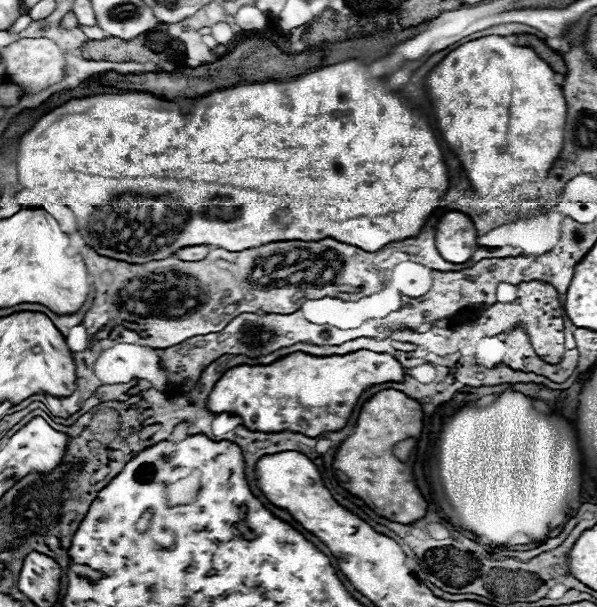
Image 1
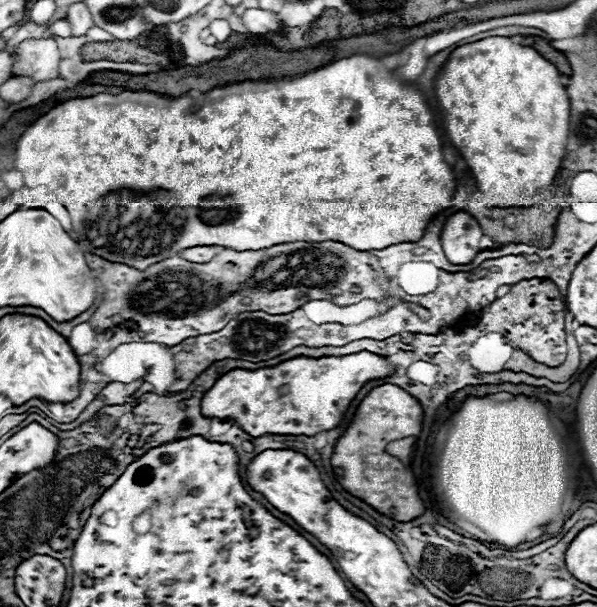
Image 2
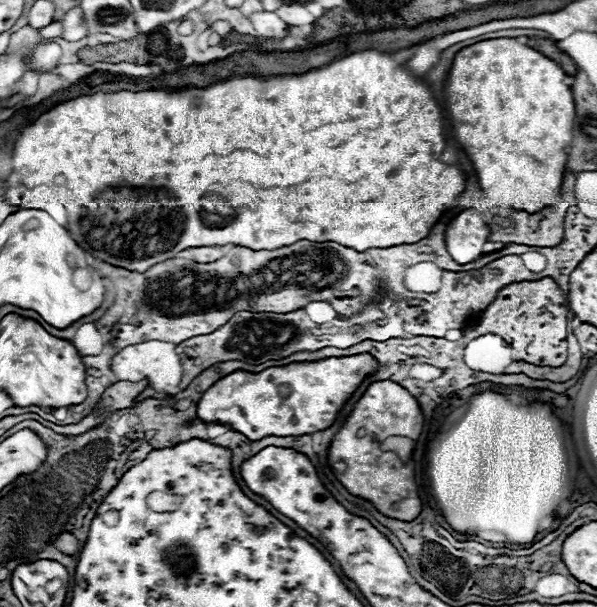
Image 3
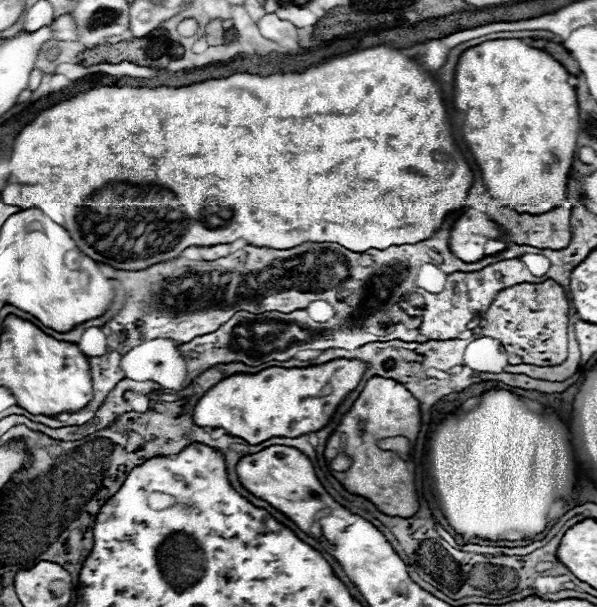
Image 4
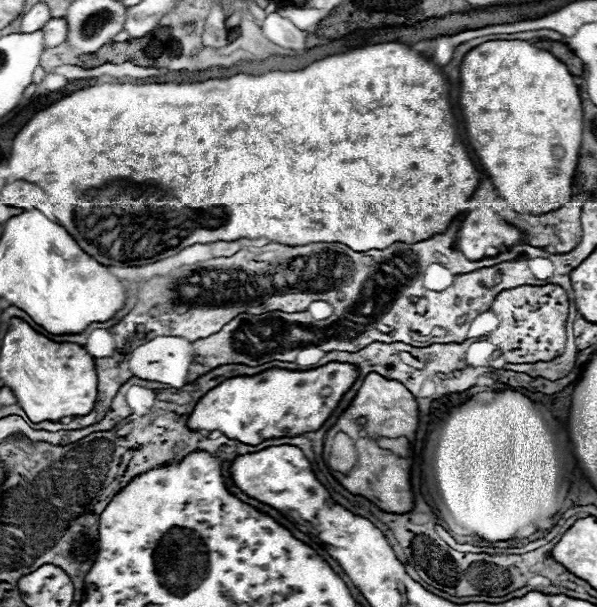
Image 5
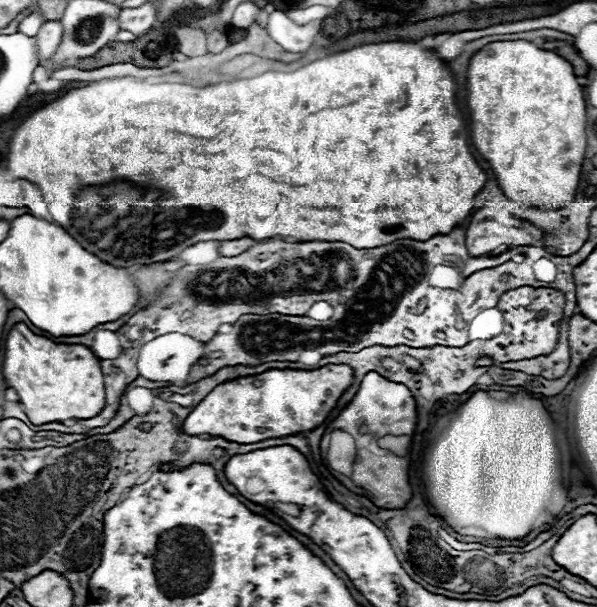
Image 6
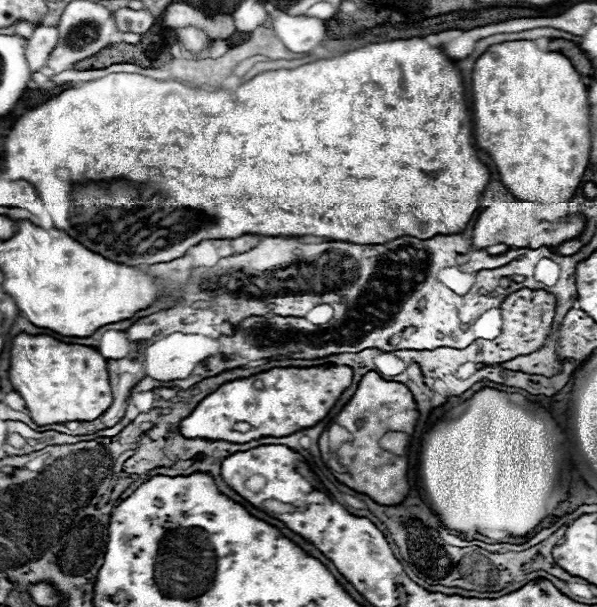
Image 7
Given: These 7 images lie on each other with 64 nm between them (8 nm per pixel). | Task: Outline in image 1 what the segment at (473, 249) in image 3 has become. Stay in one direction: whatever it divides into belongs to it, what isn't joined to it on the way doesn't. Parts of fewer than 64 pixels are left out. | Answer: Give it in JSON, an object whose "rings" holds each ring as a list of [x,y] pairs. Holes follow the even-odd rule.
{"rings":[[[448,212],[436,226],[436,248],[440,256],[452,264],[462,264],[472,258],[478,232],[472,220],[462,212]]]}

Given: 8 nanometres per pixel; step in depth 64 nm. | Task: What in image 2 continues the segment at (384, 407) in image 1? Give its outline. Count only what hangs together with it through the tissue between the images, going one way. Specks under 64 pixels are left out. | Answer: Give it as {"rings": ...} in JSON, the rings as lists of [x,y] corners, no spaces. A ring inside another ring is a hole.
{"rings":[[[382,384],[372,388],[366,398],[358,404],[356,414],[346,428],[346,432],[338,438],[336,448],[332,452],[332,466],[340,466],[344,476],[340,484],[356,498],[368,502],[380,514],[398,520],[410,522],[424,514],[424,502],[418,494],[418,486],[414,474],[408,466],[400,464],[398,458],[384,452],[384,446],[390,440],[418,436],[422,430],[422,406],[414,396],[394,384]]]}

